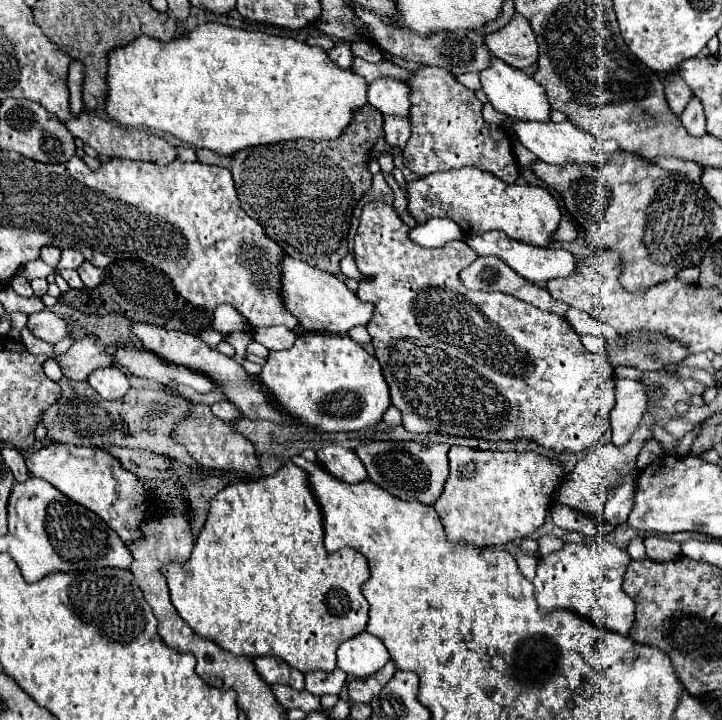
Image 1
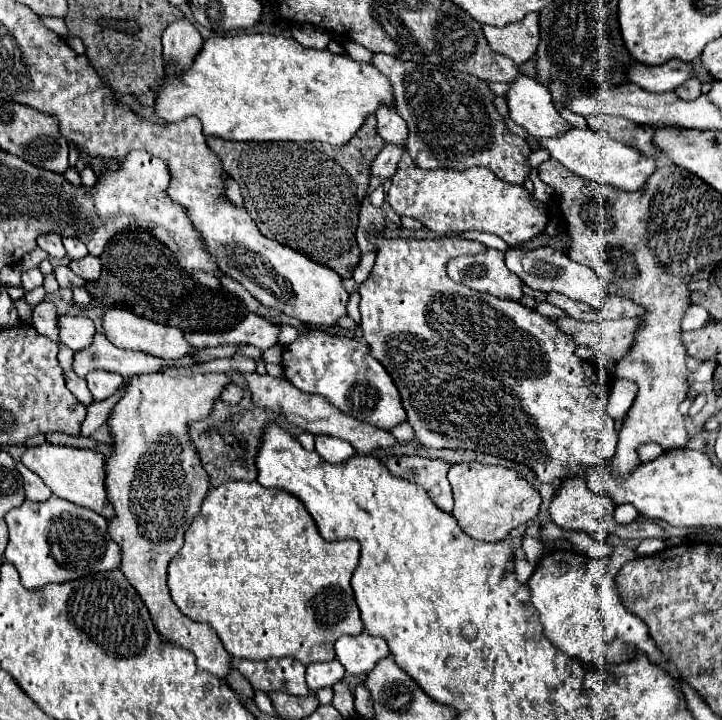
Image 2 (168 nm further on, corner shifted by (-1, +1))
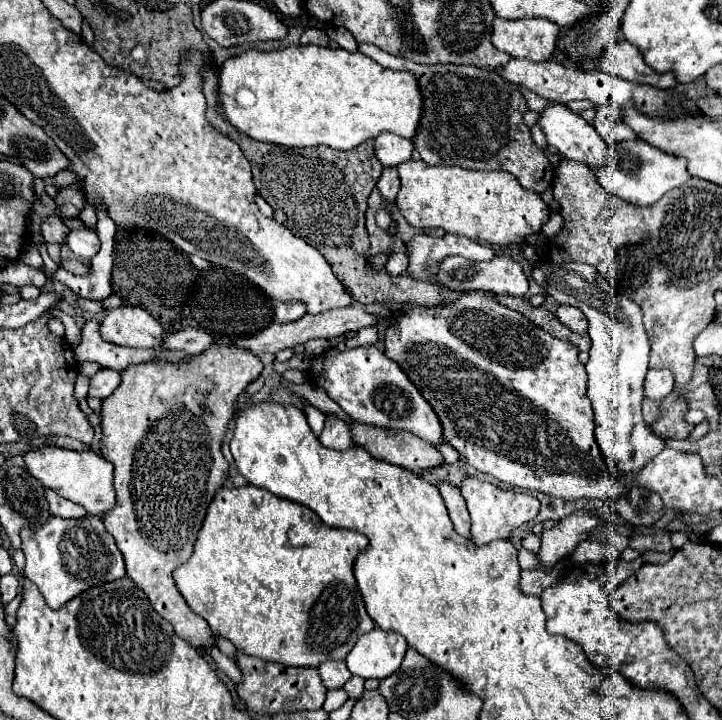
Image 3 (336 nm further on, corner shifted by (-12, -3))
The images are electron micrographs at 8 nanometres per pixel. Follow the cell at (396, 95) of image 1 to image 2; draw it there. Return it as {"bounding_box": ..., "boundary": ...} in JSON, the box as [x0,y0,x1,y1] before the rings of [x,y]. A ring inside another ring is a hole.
{"bounding_box":[375,103,407,145],"boundary":[[[381,103],[381,107],[375,111],[375,117],[377,117],[377,131],[387,143],[405,145],[405,139],[407,139],[405,119],[395,111],[393,105]]]}

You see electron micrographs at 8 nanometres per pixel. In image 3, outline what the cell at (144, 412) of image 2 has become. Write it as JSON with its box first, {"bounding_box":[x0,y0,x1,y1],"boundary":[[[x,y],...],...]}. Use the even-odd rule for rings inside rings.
{"bounding_box":[100,343,262,647],"boundary":[[[212,343],[214,347],[208,347],[208,351],[200,353],[200,355],[194,355],[192,357],[192,363],[164,363],[164,361],[148,361],[148,363],[140,363],[140,365],[132,365],[132,367],[126,367],[120,377],[120,385],[116,387],[116,391],[102,401],[102,417],[100,417],[100,425],[102,425],[102,439],[100,439],[100,455],[110,461],[114,465],[114,487],[116,487],[116,503],[110,511],[104,513],[102,521],[104,521],[104,527],[106,531],[116,539],[116,545],[118,549],[122,551],[124,555],[124,563],[126,563],[126,575],[146,593],[146,597],[150,599],[152,607],[164,617],[168,619],[172,625],[174,625],[174,631],[176,635],[180,635],[184,641],[188,641],[192,647],[212,647],[214,645],[214,633],[212,629],[208,627],[208,623],[190,611],[188,603],[184,601],[182,593],[178,591],[174,579],[172,579],[172,571],[182,565],[184,561],[188,561],[192,557],[192,547],[194,547],[194,541],[196,541],[196,535],[202,527],[202,519],[206,517],[206,509],[214,497],[214,493],[218,491],[218,487],[224,485],[224,477],[226,477],[226,471],[228,471],[228,463],[222,455],[222,439],[226,435],[226,429],[228,429],[228,423],[236,411],[236,401],[238,401],[238,395],[246,389],[248,383],[252,383],[260,373],[262,373],[262,361],[258,359],[258,355],[252,355],[252,351],[242,351],[240,347],[236,345],[230,345],[230,343]]]}

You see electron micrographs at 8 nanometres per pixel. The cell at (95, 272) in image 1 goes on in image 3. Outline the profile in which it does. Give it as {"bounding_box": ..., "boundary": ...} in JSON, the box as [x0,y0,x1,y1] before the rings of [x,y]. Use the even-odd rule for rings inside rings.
{"bounding_box":[60,259,90,275],"boundary":[[[62,259],[60,267],[66,269],[66,271],[70,271],[70,273],[74,273],[74,275],[88,275],[88,273],[90,273],[90,267],[82,265],[82,263],[76,261],[76,259]]]}

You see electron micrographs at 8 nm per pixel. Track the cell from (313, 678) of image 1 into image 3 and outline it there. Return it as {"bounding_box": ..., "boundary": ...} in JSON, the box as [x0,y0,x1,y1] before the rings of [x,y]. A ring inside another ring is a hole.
{"bounding_box":[318,661,352,689],"boundary":[[[324,661],[324,663],[320,663],[318,673],[320,673],[320,679],[326,685],[326,689],[340,689],[352,677],[352,673],[348,671],[344,661]]]}

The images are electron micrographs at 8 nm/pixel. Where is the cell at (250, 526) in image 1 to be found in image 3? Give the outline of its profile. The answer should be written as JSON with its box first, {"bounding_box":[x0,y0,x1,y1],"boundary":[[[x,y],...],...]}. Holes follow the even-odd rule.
{"bounding_box":[174,485,376,667],"boundary":[[[254,485],[232,487],[232,489],[222,487],[220,491],[216,491],[216,495],[208,507],[208,513],[204,517],[202,529],[198,531],[198,539],[194,543],[194,555],[184,565],[176,567],[174,581],[180,589],[180,593],[186,597],[186,603],[190,605],[190,609],[194,613],[198,613],[202,619],[206,619],[206,623],[210,625],[210,629],[216,635],[230,639],[234,643],[234,647],[244,651],[246,655],[260,657],[264,661],[282,663],[282,665],[292,665],[292,667],[318,667],[322,661],[328,661],[328,659],[334,659],[334,661],[344,659],[348,655],[348,651],[354,647],[354,643],[358,641],[358,637],[362,637],[364,633],[368,633],[376,627],[374,621],[370,619],[370,615],[366,613],[360,589],[358,589],[354,573],[352,573],[354,559],[358,557],[360,551],[366,549],[366,545],[368,545],[368,539],[362,533],[350,531],[350,529],[328,527],[312,509],[298,505],[294,501],[288,501],[288,499],[276,497],[268,489],[260,489]]]}

